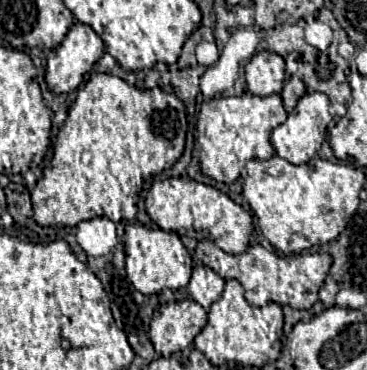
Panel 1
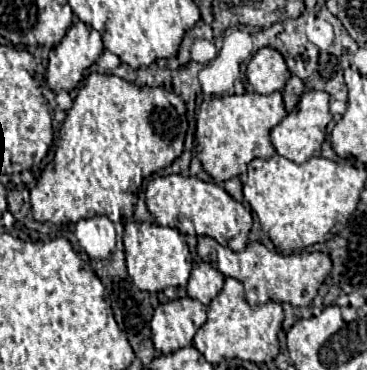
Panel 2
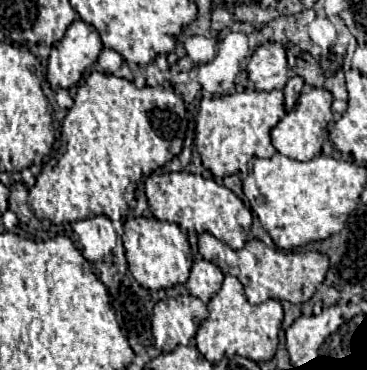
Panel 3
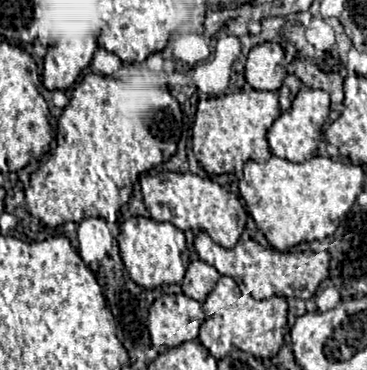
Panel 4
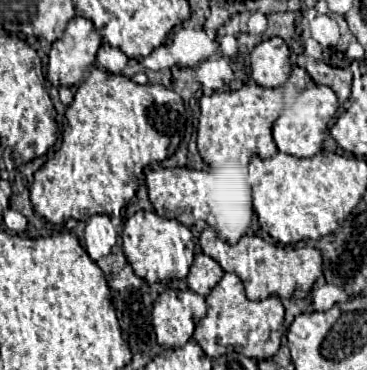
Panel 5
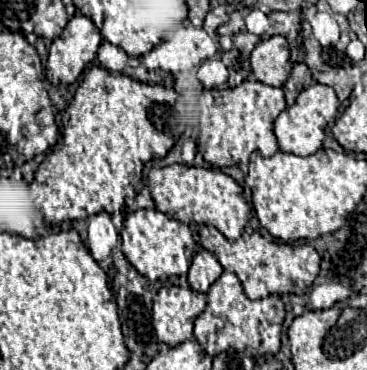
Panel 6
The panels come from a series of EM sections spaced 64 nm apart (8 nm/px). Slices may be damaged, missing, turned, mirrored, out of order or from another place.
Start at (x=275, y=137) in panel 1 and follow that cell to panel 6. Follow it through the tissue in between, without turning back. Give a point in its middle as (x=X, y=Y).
(x=300, y=129)

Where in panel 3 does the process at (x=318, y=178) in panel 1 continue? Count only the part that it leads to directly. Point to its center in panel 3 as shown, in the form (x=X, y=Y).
(x=297, y=203)

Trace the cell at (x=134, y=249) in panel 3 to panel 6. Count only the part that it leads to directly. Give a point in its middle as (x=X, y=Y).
(x=160, y=247)

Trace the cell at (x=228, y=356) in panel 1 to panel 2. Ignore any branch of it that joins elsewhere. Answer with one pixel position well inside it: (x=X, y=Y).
(x=234, y=329)

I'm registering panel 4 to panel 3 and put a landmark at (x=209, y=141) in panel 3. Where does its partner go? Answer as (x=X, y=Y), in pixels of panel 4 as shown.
(x=205, y=143)

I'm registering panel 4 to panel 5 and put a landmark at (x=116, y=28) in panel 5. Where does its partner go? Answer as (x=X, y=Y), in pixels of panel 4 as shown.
(x=112, y=30)

